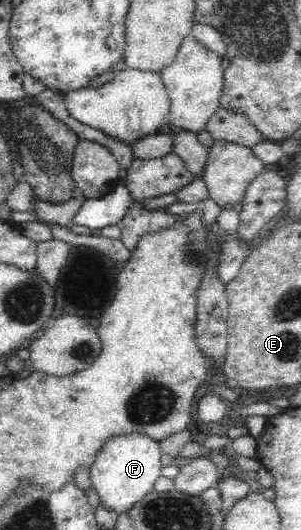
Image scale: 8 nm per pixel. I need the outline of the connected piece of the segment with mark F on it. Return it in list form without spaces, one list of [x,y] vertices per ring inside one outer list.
[[[131,432],[130,435],[112,436],[102,445],[101,451],[94,459],[90,470],[90,483],[101,497],[105,505],[109,505],[117,513],[126,512],[131,505],[143,499],[147,493],[153,491],[153,485],[161,476],[160,443],[151,437]]]

